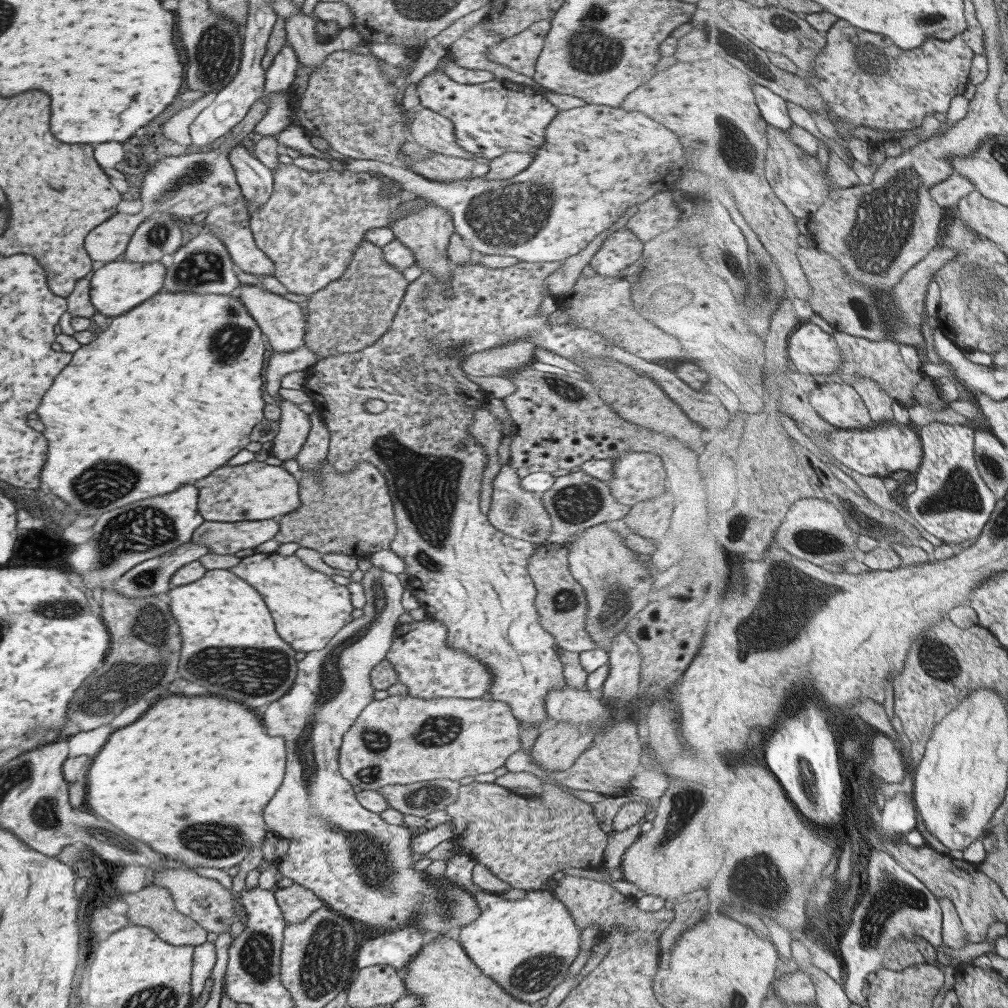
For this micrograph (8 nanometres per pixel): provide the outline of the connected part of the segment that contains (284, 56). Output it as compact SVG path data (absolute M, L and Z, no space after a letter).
M289 42L282 46L271 66L265 71L265 91L267 93L287 90L294 81L299 66L296 52Z

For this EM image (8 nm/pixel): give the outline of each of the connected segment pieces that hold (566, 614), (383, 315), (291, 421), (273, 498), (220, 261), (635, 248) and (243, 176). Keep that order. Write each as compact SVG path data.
M548 546L539 549L530 559L528 573L536 587L536 607L540 615L541 626L556 639L559 650L568 652L584 652L597 648L596 643L586 631L586 612L588 603L584 587L580 585L569 569L567 560L568 546Z
M362 240L346 272L303 304L308 321L304 336L306 348L316 352L320 360L374 344L390 328L408 286L402 271L384 259L382 248Z
M280 397L281 410L279 418L280 428L275 438L267 447L270 455L278 457L282 462L288 459L296 459L298 451L306 442L310 430L310 417L288 399Z
M261 457L240 466L224 466L208 476L197 480L194 486L199 491L198 509L201 518L209 522L241 522L278 519L301 508L300 477L291 474L284 466L268 465Z
M204 228L196 232L196 236L189 243L183 244L178 252L173 254L172 265L167 268L164 278L164 290L177 294L178 292L194 292L195 294L230 295L238 288L240 281L236 275L236 266L225 241L210 229Z
M626 226L608 236L589 262L600 275L618 277L642 256L642 242Z
M236 142L231 148L227 160L236 172L241 196L244 196L244 201L248 203L248 212L252 214L252 211L268 201L273 191L272 171L249 152L247 147L242 146L241 142Z

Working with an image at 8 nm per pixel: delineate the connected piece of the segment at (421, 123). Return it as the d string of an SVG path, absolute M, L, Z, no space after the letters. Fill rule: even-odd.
M419 105L413 110L409 131L422 147L434 153L464 159L475 159L457 144L454 123L450 119Z

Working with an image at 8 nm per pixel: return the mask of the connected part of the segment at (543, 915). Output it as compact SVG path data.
M546 888L526 891L526 897L522 899L506 899L502 894L482 890L478 890L474 897L482 914L460 930L458 939L468 957L512 997L535 1005L547 998L556 986L565 982L570 964L580 952L580 927L574 923L566 905Z

